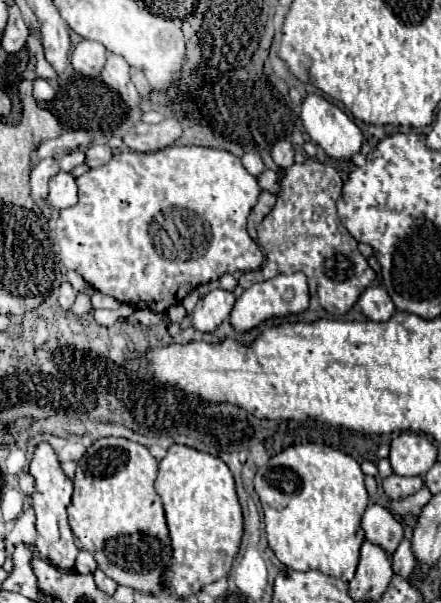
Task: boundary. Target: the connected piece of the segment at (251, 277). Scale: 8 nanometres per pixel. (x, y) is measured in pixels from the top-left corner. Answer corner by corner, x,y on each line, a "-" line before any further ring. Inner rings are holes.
307,158
303,164
293,164
285,170
271,212
257,226
257,238
263,252
263,264
257,270
243,272
239,286
249,288
255,282
269,280
277,274
303,272
317,282
319,304
335,316
345,314
361,296
365,288
375,284
377,274
367,264
365,256
357,250
357,240
339,222
337,198
341,196
343,180
329,164

